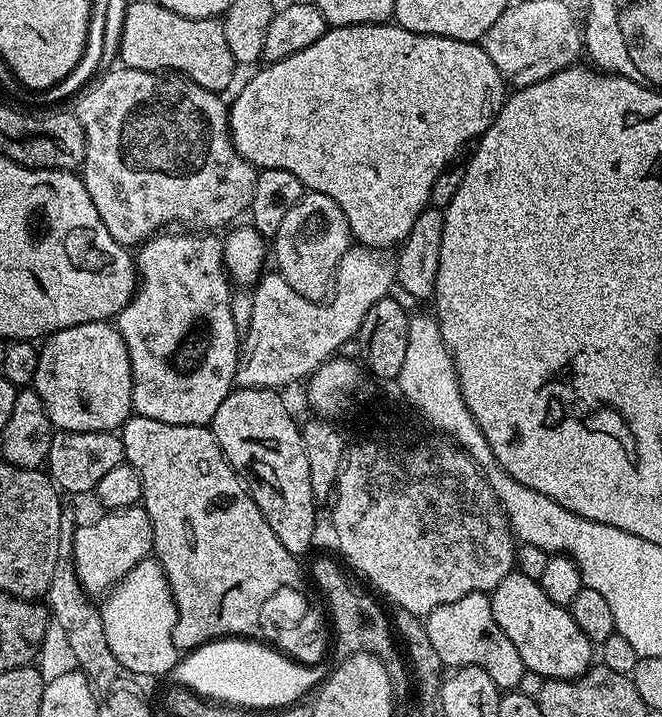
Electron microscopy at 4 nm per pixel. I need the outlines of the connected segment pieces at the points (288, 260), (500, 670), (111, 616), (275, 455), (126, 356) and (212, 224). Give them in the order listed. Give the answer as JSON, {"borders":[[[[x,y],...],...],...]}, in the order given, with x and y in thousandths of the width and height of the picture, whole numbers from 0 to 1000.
{"borders":[[[[461,266],[458,276],[444,282],[420,315],[420,326],[409,336],[408,346],[417,350],[415,378],[421,379],[456,416],[489,421],[497,417],[505,402],[508,372],[517,354],[533,344],[532,322],[517,298],[517,287],[492,271]]],[[[733,827],[704,828],[704,834],[692,834],[689,840],[674,840],[662,845],[640,865],[644,884],[650,884],[650,897],[662,907],[662,918],[678,933],[722,929],[746,946],[749,958],[757,962],[779,962],[785,958],[785,947],[793,937],[789,918],[782,918],[782,907],[776,907],[776,895],[758,884],[758,873],[746,868],[742,835]]],[[[233,778],[208,784],[202,795],[196,795],[156,833],[150,844],[151,880],[154,898],[163,909],[193,937],[205,943],[248,943],[261,936],[269,922],[269,907],[263,901],[263,868],[266,866],[266,841],[254,816],[245,789]]],[[[352,540],[329,566],[317,596],[335,633],[363,660],[420,756],[453,778],[477,748],[480,700],[468,683],[468,650],[462,646],[455,593],[435,576],[423,552],[427,551],[414,541]]],[[[144,446],[80,463],[59,481],[57,516],[48,536],[60,551],[80,598],[94,603],[175,603],[186,597],[199,572],[199,517],[196,494],[184,466],[165,448]]],[[[171,92],[166,99],[156,102],[144,116],[128,121],[113,135],[112,155],[118,170],[124,170],[124,181],[130,187],[124,250],[136,271],[136,282],[142,282],[142,293],[148,293],[148,304],[154,310],[154,315],[160,315],[160,321],[166,321],[166,332],[172,332],[172,338],[189,343],[205,343],[222,335],[225,329],[240,325],[255,315],[289,315],[296,321],[332,321],[326,318],[335,317],[337,312],[349,314],[356,310],[349,310],[349,307],[360,305],[367,296],[370,300],[379,291],[388,236],[382,234],[378,226],[372,226],[372,220],[366,220],[350,201],[350,183],[344,180],[346,146],[341,139],[338,145],[338,138],[340,135],[334,130],[311,126],[270,103],[222,100],[186,92]]]]}

